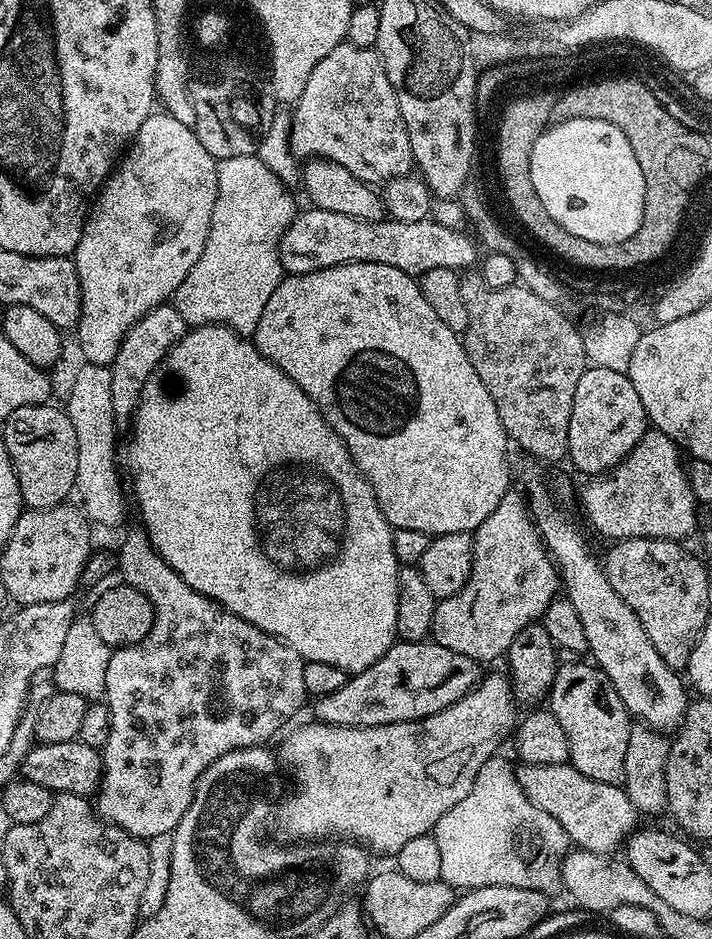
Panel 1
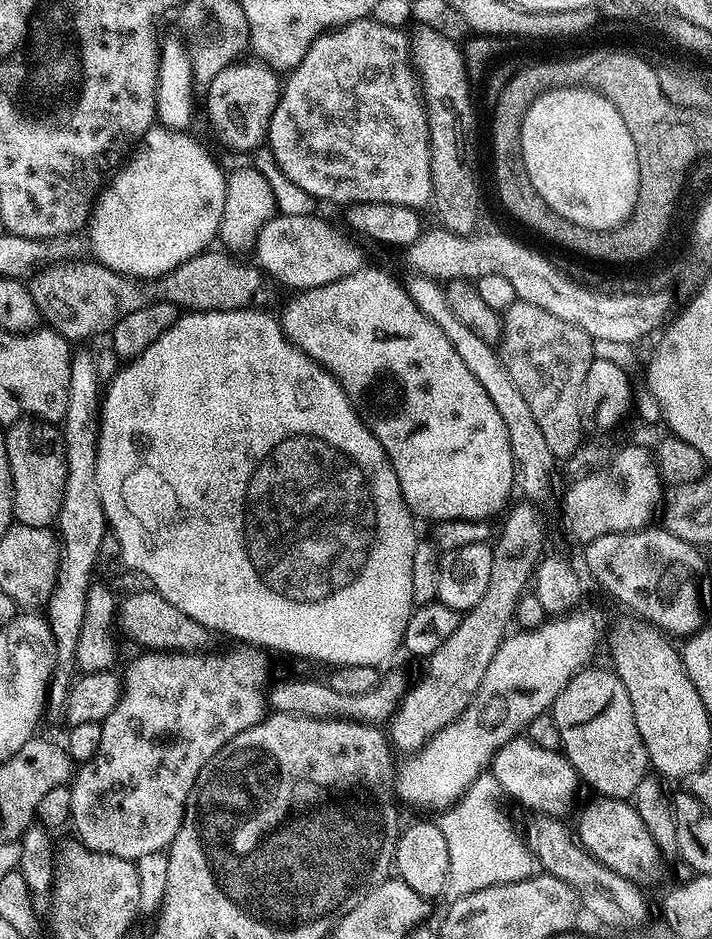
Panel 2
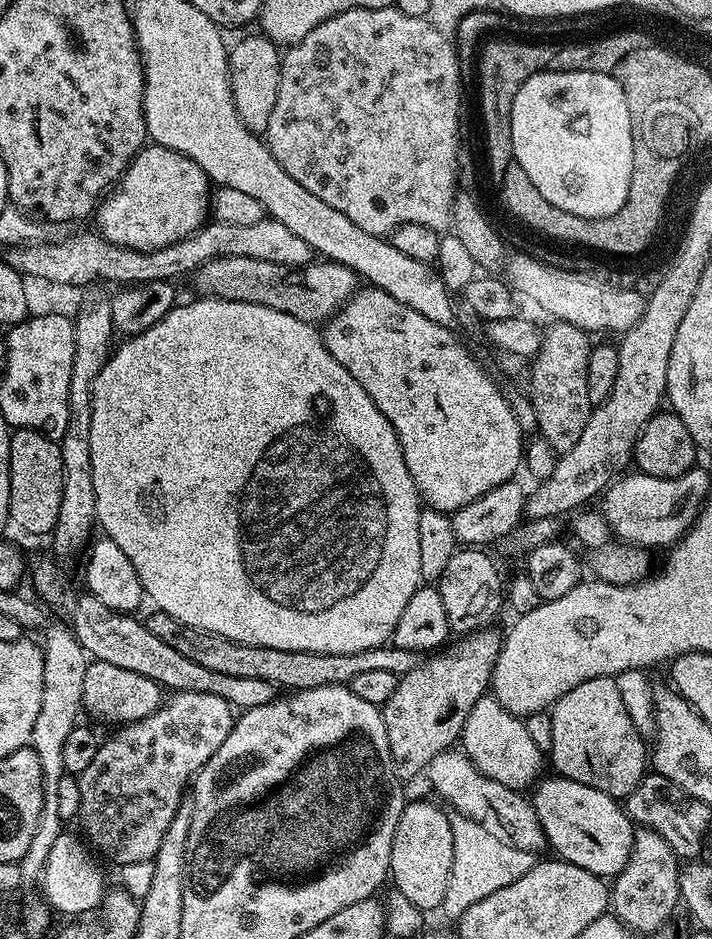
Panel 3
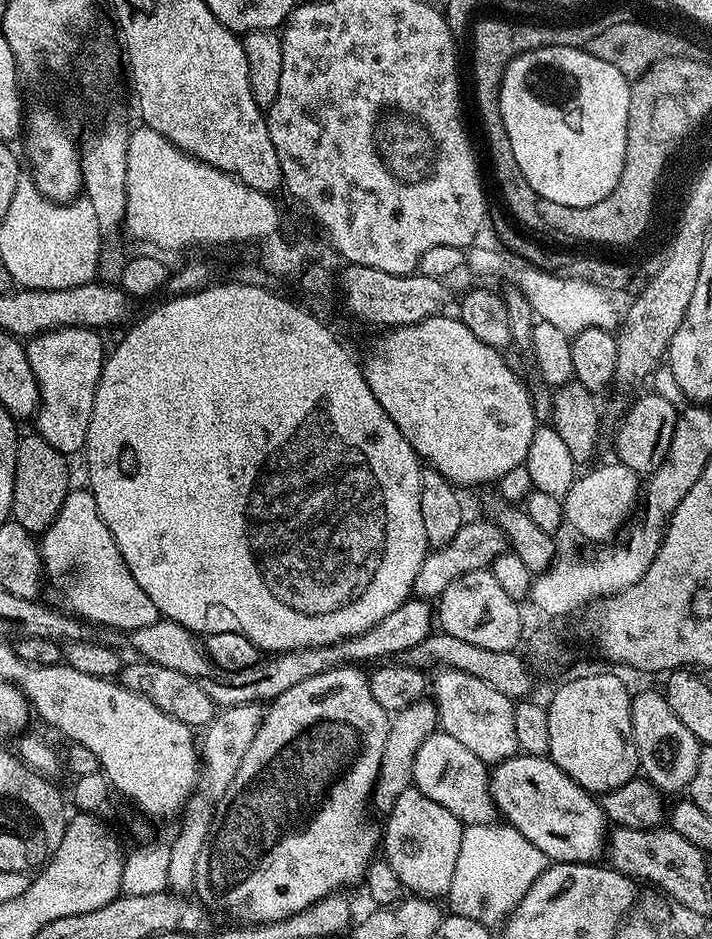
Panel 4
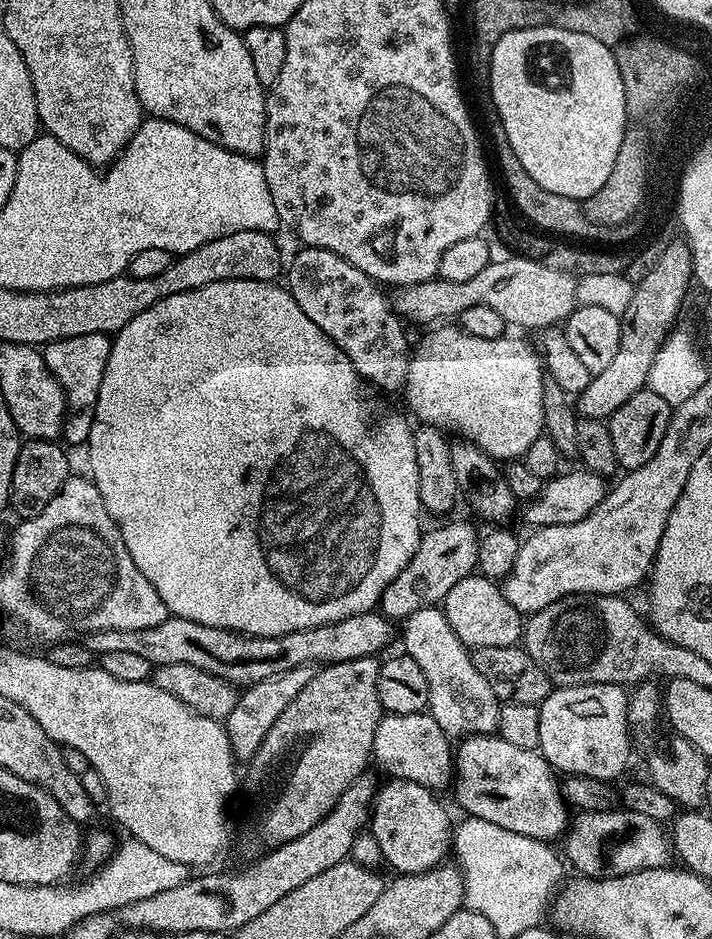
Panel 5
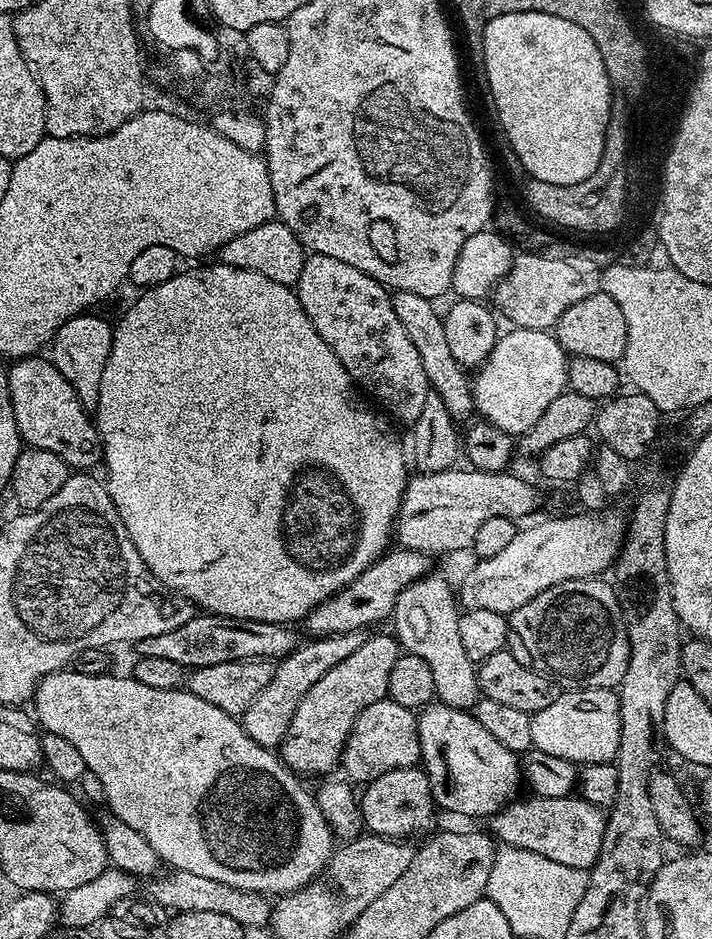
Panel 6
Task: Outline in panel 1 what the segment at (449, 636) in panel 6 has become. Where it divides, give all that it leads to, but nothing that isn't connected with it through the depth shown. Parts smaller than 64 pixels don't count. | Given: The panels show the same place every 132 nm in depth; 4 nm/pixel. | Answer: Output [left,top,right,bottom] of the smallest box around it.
[516,762,638,856]

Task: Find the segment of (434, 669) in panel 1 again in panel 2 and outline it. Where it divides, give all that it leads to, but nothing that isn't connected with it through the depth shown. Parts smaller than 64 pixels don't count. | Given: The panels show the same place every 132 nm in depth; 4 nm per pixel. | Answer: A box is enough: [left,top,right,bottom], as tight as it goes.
[268,671,410,726]

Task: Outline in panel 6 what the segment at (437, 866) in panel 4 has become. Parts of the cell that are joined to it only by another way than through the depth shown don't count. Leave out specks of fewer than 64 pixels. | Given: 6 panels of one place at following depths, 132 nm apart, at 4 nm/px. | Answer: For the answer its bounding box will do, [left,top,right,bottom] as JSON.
[359,767,438,841]

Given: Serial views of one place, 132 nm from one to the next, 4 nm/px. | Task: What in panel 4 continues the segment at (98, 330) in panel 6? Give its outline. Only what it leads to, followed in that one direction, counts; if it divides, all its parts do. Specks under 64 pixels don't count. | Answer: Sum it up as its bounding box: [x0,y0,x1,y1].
[26,328,106,458]

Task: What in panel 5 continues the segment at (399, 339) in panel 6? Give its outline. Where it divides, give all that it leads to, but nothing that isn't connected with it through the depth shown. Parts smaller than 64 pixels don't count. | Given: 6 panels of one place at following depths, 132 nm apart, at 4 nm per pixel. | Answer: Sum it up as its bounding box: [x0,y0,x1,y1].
[286,246,410,392]

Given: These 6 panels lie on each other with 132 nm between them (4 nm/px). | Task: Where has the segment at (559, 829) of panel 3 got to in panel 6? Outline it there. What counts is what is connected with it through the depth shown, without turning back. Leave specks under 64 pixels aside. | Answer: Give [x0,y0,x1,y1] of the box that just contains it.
[418,702,522,818]

